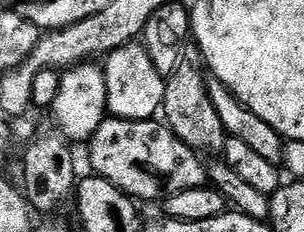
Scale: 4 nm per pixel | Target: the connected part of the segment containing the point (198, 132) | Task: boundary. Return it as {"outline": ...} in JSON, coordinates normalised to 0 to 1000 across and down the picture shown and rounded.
{"outline":[[[651,216],[605,220],[602,254],[582,280],[582,297],[569,297],[569,315],[546,328],[549,362],[530,513],[559,565],[582,573],[582,591],[609,608],[609,625],[684,672],[688,664],[717,672],[747,621],[753,586],[740,539],[727,539],[727,504],[714,504],[714,470],[701,470],[701,435],[688,435],[681,332],[684,310],[674,302],[668,241]]]}

